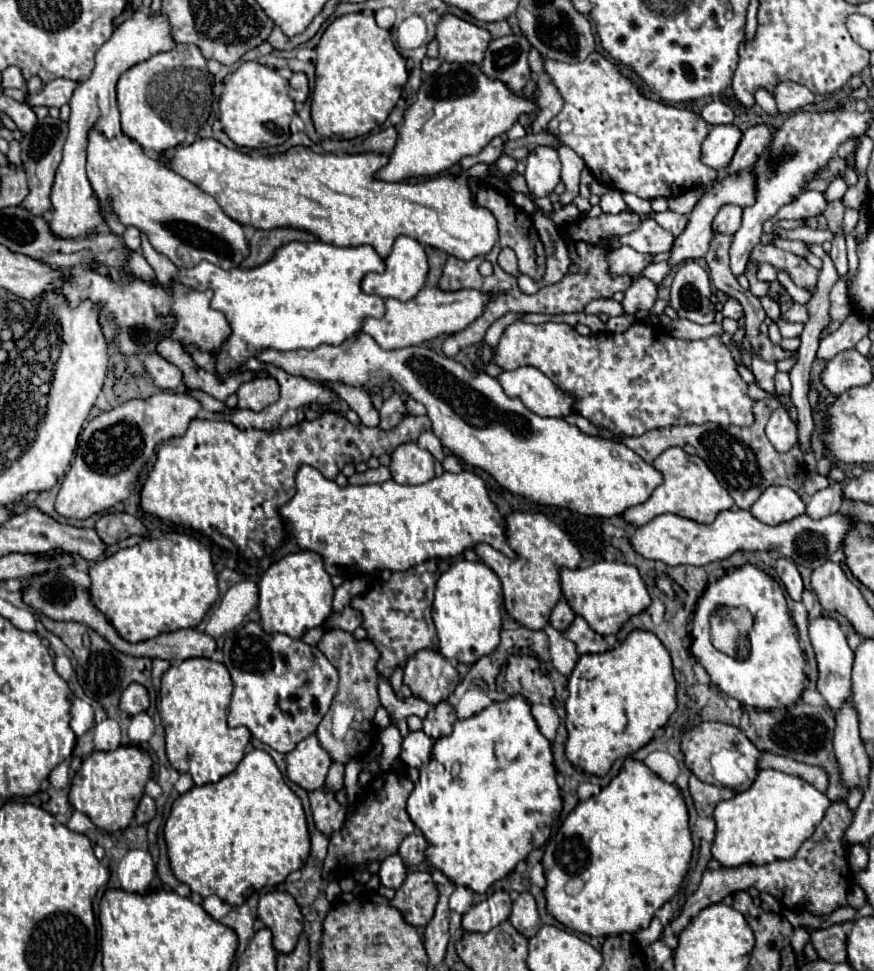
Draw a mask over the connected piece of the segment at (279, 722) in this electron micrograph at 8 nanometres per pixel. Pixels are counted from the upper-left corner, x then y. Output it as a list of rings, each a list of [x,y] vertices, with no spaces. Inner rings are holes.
[[[246,622],[226,638],[222,652],[224,666],[228,668],[234,682],[234,694],[228,714],[230,728],[246,726],[254,738],[282,754],[292,752],[300,740],[316,732],[316,726],[328,712],[338,688],[338,670],[322,652],[318,652],[316,646],[308,646],[302,640],[294,640],[286,634],[268,634],[258,622]]]

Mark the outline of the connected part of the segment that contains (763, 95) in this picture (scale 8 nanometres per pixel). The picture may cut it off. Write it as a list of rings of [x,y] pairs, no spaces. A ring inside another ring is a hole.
[[[756,90],[756,92],[754,92],[754,98],[756,98],[756,104],[758,104],[768,116],[778,116],[778,114],[780,114],[778,108],[776,108],[774,98],[772,98],[766,90]]]

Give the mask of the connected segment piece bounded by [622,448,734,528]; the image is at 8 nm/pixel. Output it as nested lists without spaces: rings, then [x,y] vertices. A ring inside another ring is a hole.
[[[668,448],[664,450],[654,462],[652,466],[662,474],[662,484],[650,494],[650,498],[640,504],[640,506],[632,506],[628,510],[622,512],[622,518],[632,524],[634,528],[644,526],[646,522],[650,522],[652,518],[660,516],[660,514],[678,514],[702,524],[710,524],[718,512],[722,510],[730,510],[734,500],[730,498],[728,490],[720,486],[720,482],[714,478],[714,474],[710,472],[710,468],[702,462],[702,458],[698,456],[688,456],[682,448]]]

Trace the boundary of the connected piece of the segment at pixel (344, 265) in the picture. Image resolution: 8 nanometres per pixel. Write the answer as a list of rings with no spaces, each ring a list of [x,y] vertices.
[[[286,242],[280,248],[276,248],[274,256],[256,266],[256,268],[230,268],[222,270],[206,260],[196,264],[194,268],[180,268],[176,282],[182,286],[188,286],[192,290],[212,290],[212,308],[220,310],[232,332],[220,346],[220,350],[214,352],[216,358],[216,376],[218,380],[226,380],[228,376],[236,374],[240,366],[256,356],[260,350],[272,348],[272,350],[314,350],[320,344],[340,346],[346,338],[360,332],[366,318],[382,318],[384,316],[384,300],[380,296],[364,294],[360,288],[360,282],[364,274],[368,272],[382,272],[384,260],[376,254],[372,246],[356,246],[356,248],[338,248],[324,242]]]

